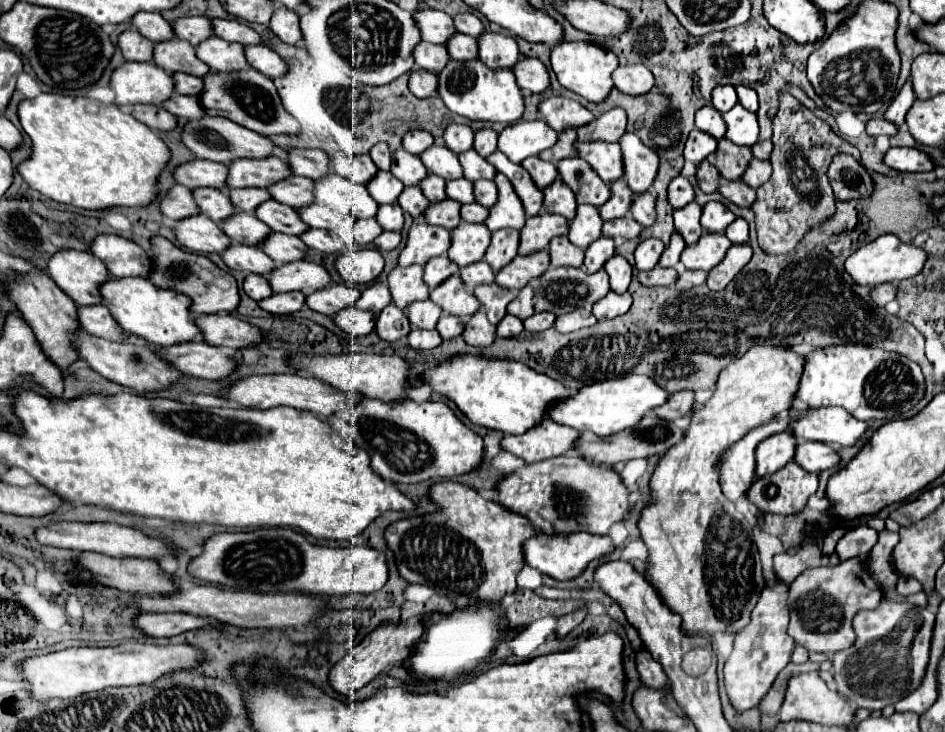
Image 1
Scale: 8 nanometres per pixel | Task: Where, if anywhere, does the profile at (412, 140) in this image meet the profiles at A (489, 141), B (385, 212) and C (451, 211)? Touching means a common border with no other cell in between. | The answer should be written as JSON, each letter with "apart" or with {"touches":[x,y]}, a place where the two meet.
{"A":"apart","B":"apart","C":"apart"}

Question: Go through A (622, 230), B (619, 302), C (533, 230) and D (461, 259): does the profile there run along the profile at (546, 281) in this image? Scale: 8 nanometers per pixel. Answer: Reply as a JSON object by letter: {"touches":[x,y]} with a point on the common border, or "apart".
{"A":"apart","B":{"touches":[599,299]},"C":"apart","D":"apart"}

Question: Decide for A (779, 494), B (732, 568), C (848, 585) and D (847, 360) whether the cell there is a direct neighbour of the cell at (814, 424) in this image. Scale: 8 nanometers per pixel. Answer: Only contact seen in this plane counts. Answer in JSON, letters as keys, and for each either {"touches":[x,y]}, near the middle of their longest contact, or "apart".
{"A":"apart","B":{"touches":[787,409]},"C":"apart","D":{"touches":[841,408]}}

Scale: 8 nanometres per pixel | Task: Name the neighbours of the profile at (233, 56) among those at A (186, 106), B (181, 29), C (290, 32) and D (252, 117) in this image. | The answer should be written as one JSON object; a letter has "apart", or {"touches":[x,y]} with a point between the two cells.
{"A":"apart","B":{"touches":[203,40]},"C":"apart","D":{"touches":[230,70]}}

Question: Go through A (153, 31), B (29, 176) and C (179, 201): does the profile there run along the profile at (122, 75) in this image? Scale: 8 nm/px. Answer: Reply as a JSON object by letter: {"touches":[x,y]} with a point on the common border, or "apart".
{"A":"apart","B":{"touches":[119,106]},"C":"apart"}

